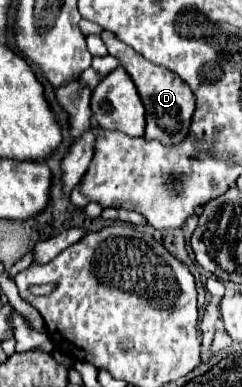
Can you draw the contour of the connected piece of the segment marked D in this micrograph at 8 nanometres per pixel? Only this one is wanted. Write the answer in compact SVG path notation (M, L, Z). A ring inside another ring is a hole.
M101 32L101 38L105 42L105 46L109 48L109 54L119 58L121 66L127 70L127 74L133 78L139 96L145 104L147 110L147 130L145 130L145 138L147 140L159 140L165 146L175 146L179 144L187 134L189 134L189 126L191 126L191 118L195 112L195 96L191 92L191 88L177 78L177 74L173 74L171 70L151 64L149 60L145 60L141 54L137 54L131 46L123 44L121 40L115 38L113 32Z

